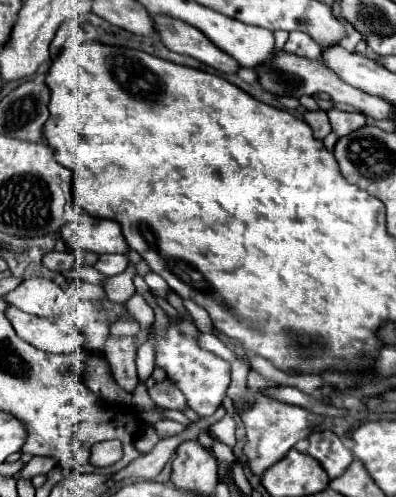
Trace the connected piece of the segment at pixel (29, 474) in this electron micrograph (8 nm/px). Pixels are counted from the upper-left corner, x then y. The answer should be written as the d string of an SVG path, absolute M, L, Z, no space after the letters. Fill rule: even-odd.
M32 457L32 461L28 461L16 475L16 479L32 479L36 475L46 475L50 469L54 469L56 463L52 463L52 459L36 459Z

